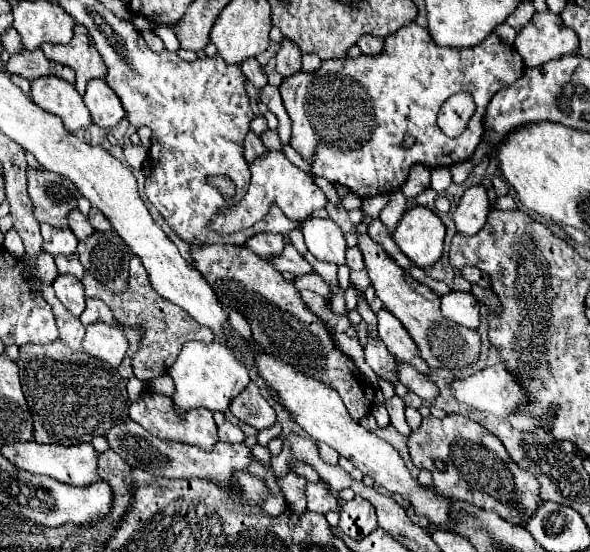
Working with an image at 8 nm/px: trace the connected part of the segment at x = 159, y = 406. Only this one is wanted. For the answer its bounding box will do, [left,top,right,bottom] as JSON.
[130,393,218,451]

